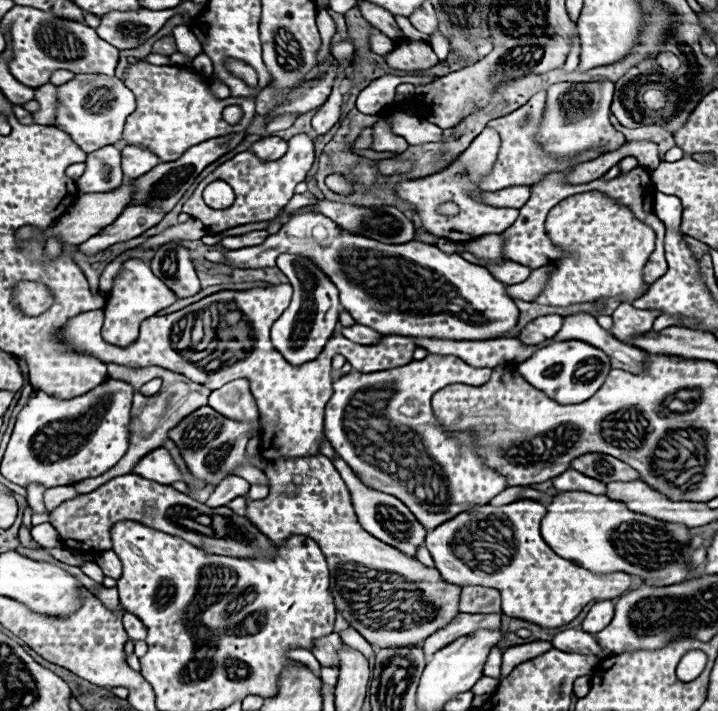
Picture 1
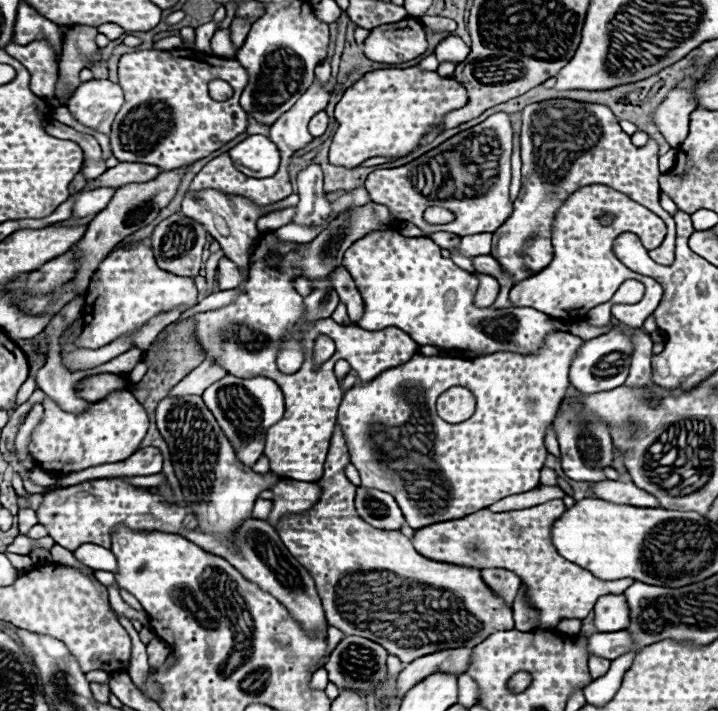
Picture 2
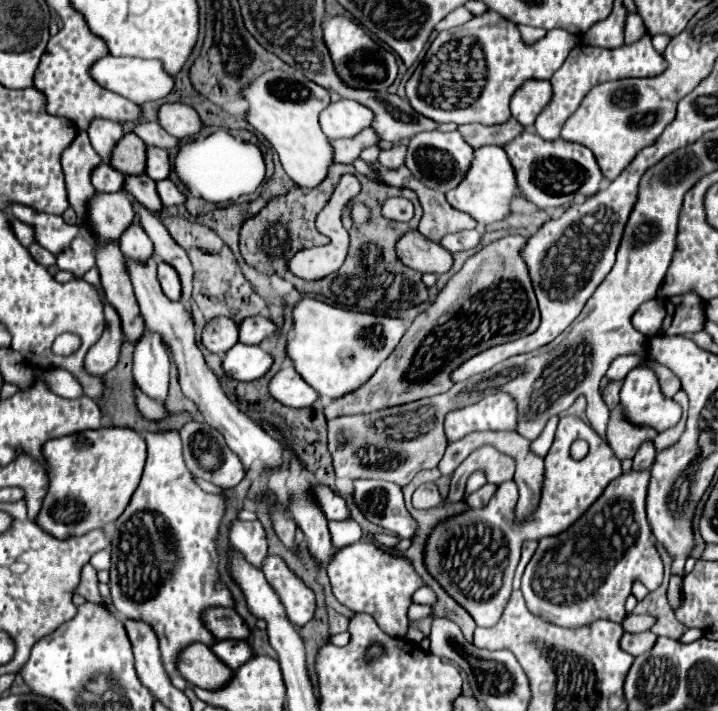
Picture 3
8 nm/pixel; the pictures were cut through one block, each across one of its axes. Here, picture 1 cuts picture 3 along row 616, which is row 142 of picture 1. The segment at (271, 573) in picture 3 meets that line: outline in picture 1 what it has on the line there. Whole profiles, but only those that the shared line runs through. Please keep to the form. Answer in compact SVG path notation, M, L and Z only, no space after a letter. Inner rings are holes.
M298 134L294 138L288 140L288 152L280 158L280 160L260 160L254 154L248 152L240 152L234 158L230 158L228 162L220 164L212 174L208 174L198 188L194 190L194 194L188 198L188 202L182 206L182 212L186 212L188 216L200 220L206 228L208 234L218 234L236 226L244 226L244 224L252 224L252 222L266 222L272 220L280 214L280 210L290 202L290 198L294 196L294 188L298 182L304 182L306 172L310 170L314 162L314 144L310 140L310 136L306 134ZM214 180L224 180L234 188L236 200L230 208L224 210L214 210L208 208L202 200L202 190L214 182Z

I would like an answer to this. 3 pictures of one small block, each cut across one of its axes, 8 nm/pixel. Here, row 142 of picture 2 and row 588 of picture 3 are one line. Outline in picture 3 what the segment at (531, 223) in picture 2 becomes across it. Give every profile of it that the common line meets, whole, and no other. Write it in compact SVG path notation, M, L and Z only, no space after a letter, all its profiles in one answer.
M648 470L618 476L568 530L540 540L522 576L522 592L532 614L564 628L578 628L600 618L622 622L624 602L634 582L642 582L648 590L662 584L664 566L644 508L648 480Z

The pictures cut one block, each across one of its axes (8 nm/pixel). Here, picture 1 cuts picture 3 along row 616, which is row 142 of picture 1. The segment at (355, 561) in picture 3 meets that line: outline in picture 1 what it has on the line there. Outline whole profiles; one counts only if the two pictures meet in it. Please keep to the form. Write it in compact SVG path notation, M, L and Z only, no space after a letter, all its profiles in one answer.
M382 116L374 126L374 142L372 142L372 150L376 152L404 152L408 148L408 142L402 136L394 136L390 126L388 126L388 116Z

